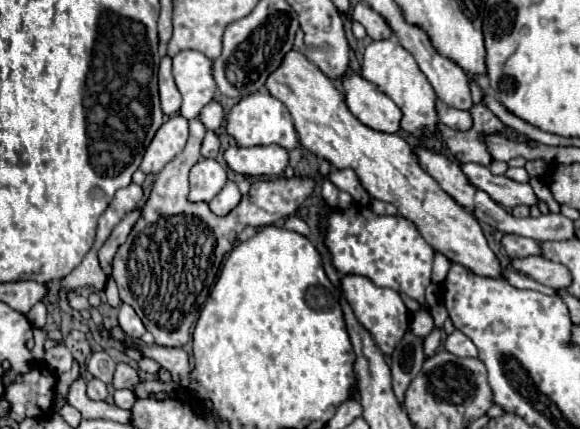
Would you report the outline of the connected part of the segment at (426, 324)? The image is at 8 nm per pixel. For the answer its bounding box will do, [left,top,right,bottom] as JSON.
[409,310,433,338]

